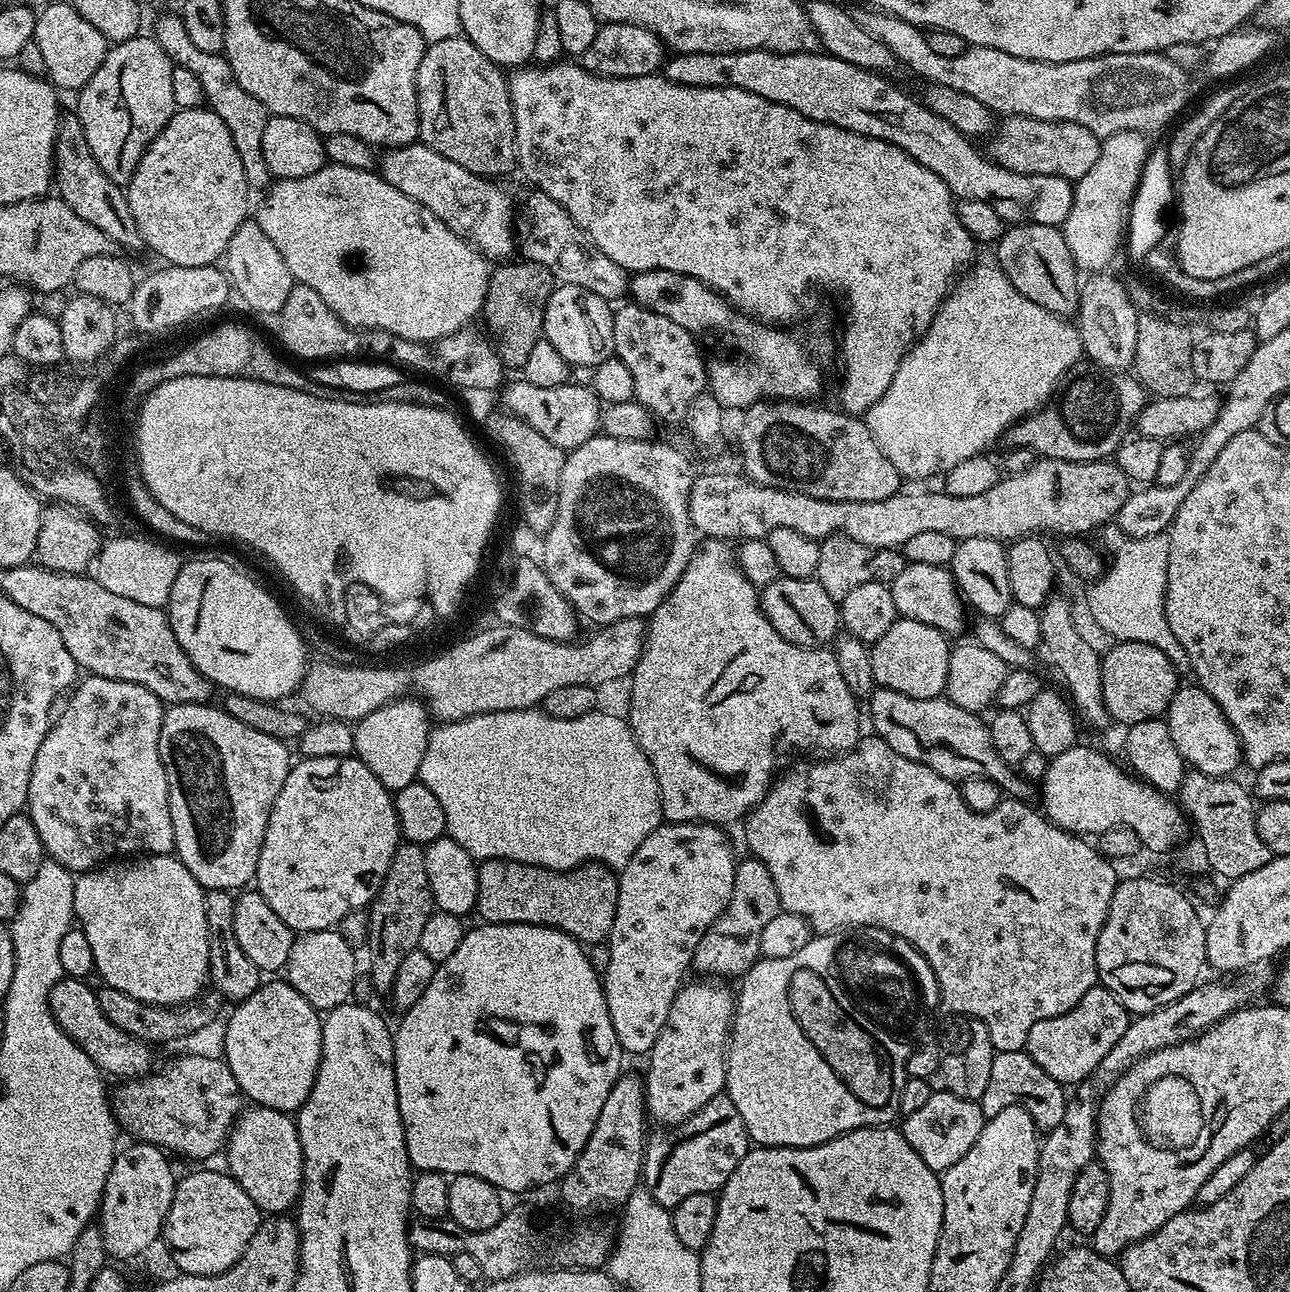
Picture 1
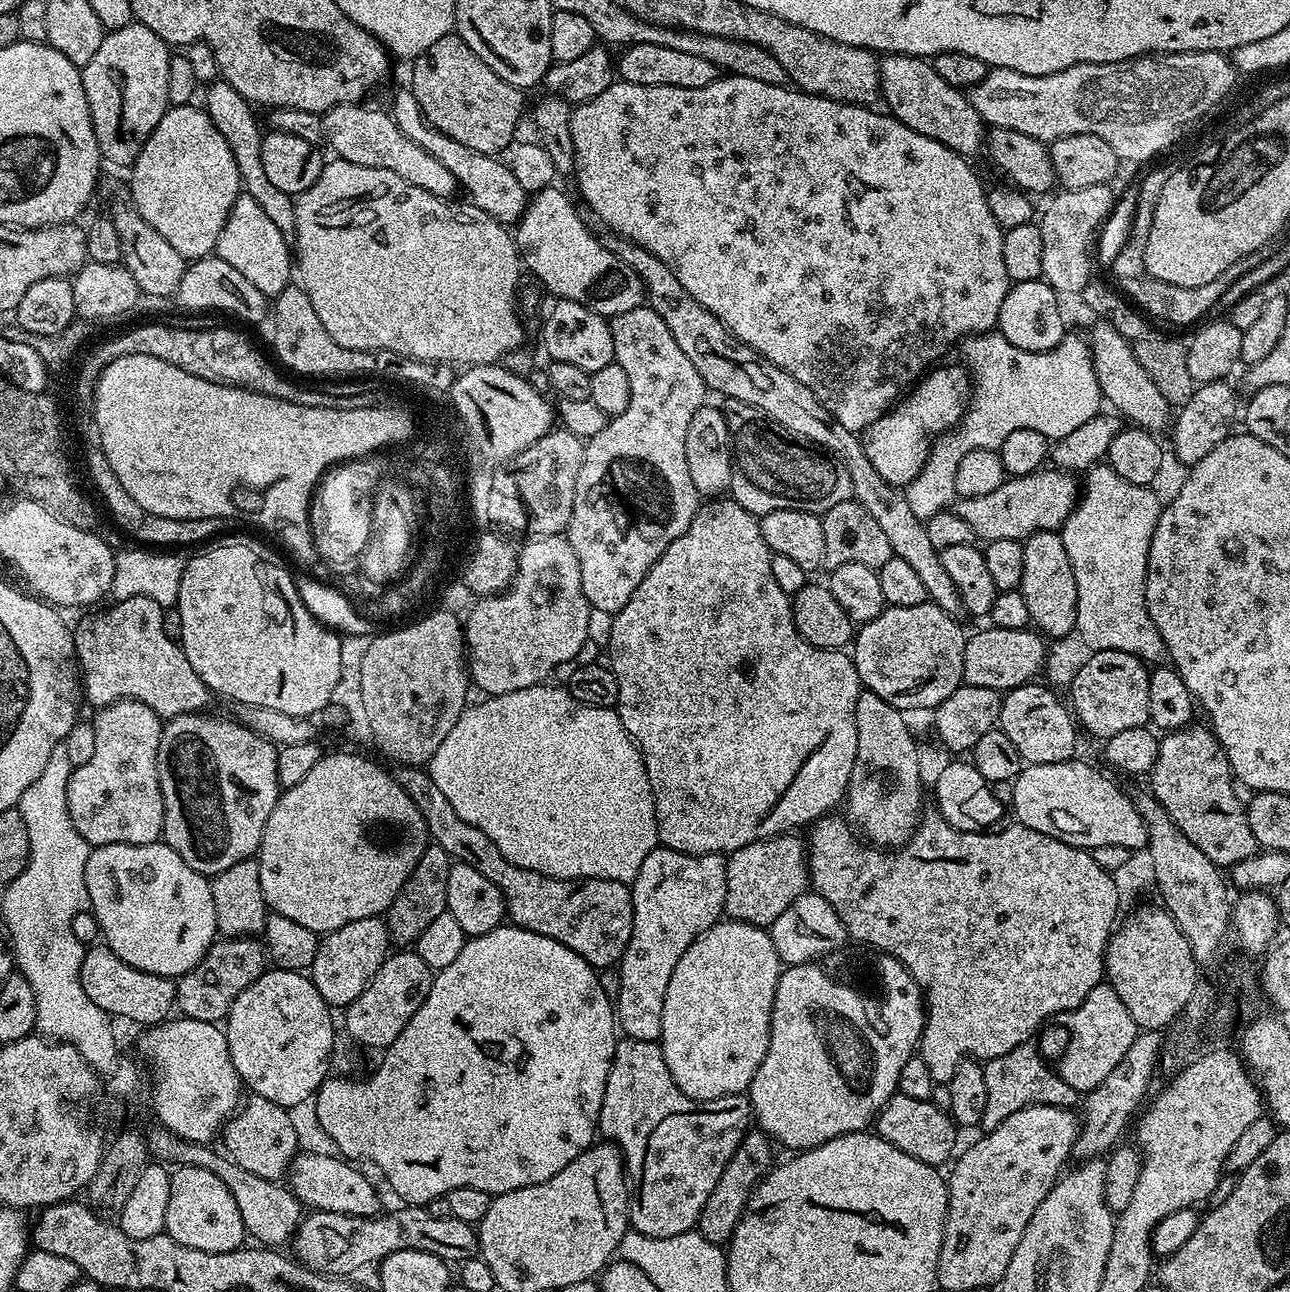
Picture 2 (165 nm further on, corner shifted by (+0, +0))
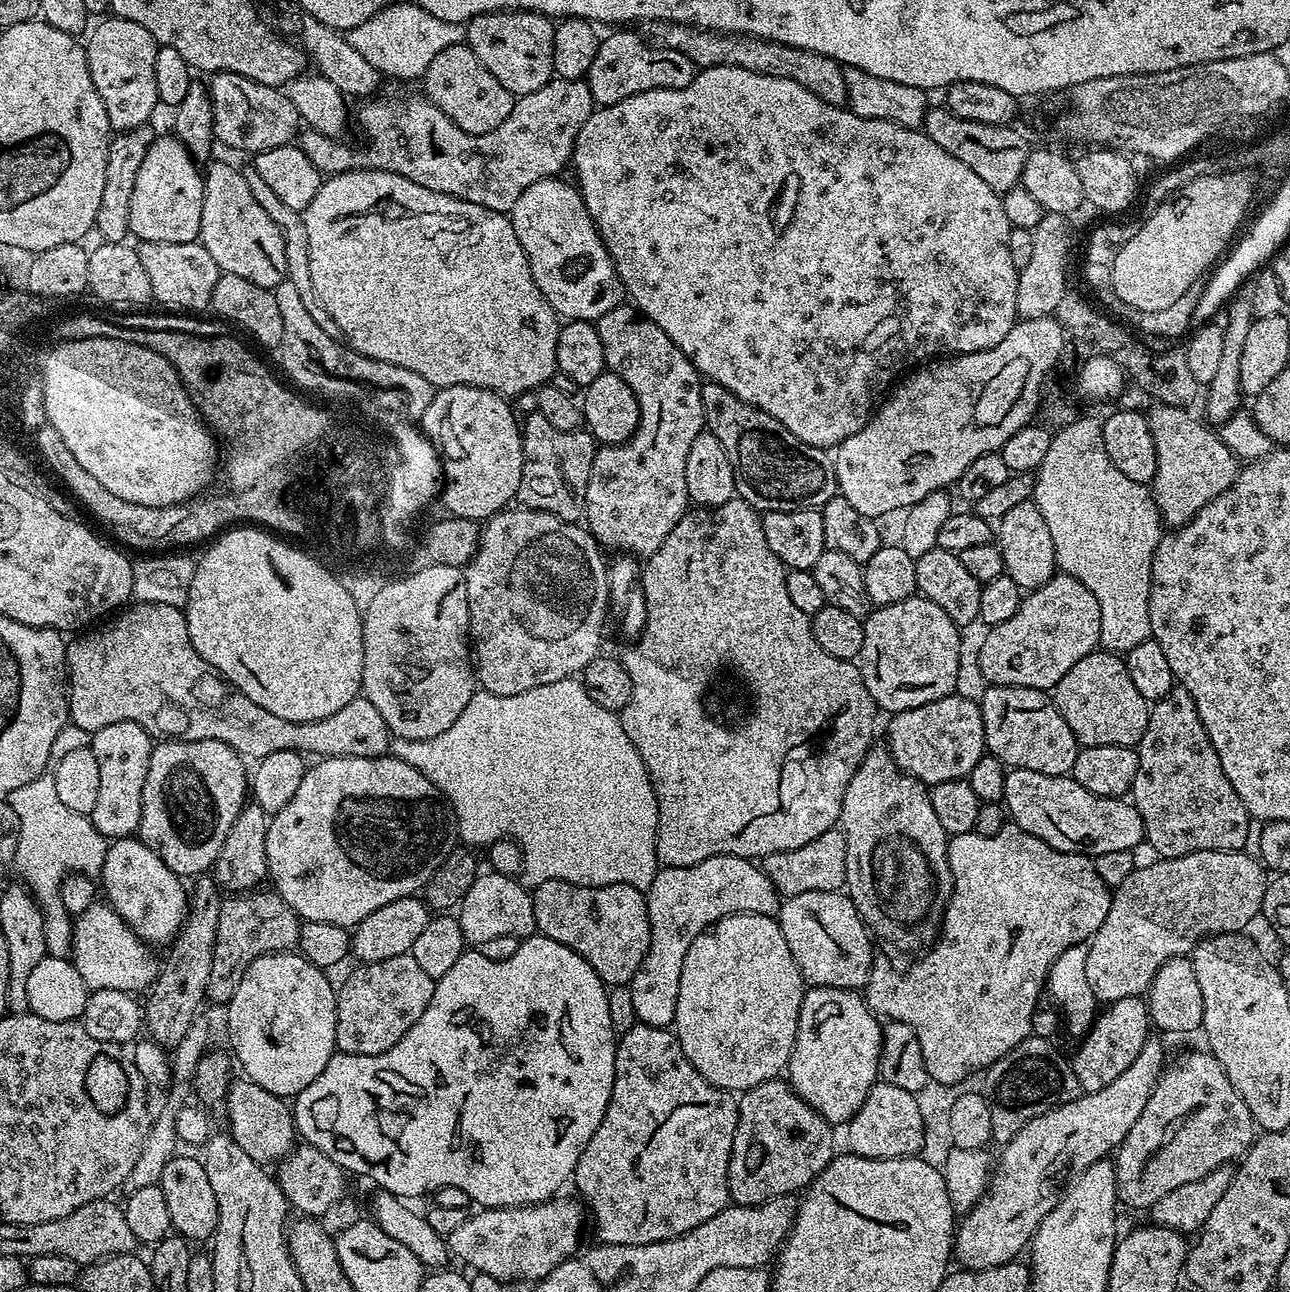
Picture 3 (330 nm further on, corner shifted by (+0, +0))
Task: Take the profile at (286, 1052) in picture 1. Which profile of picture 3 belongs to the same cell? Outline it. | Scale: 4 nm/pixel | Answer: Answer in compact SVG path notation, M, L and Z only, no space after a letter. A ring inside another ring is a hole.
M295 951L267 952L258 957L242 974L234 998L226 1005L228 1011L228 1036L232 1039L231 1055L247 1079L252 1080L262 1090L281 1098L299 1096L322 1070L326 1062L337 1051L336 1046L336 994L334 984L327 980L325 969L314 966L304 956Z

